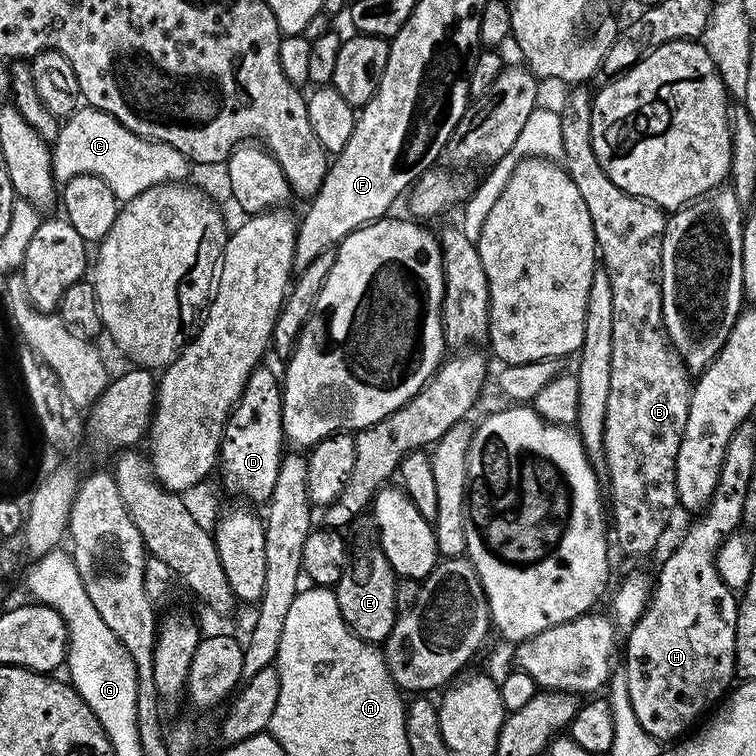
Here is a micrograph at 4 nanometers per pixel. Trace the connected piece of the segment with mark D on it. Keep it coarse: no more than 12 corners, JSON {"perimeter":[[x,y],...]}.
{"perimeter":[[252,372],[220,443],[226,483],[273,494],[286,437],[283,389]]}

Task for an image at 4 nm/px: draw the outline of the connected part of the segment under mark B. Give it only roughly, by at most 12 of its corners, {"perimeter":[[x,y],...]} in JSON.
{"perimeter":[[587,87],[562,167],[614,294],[604,461],[614,544],[677,511],[688,365],[668,343],[665,209],[598,166]]}

